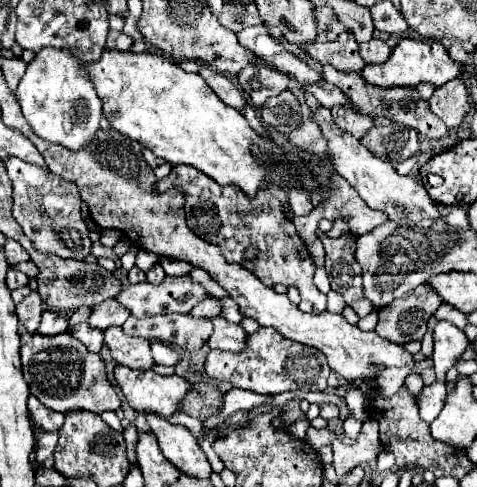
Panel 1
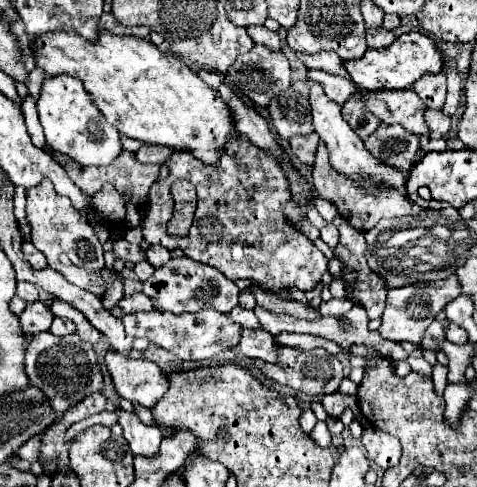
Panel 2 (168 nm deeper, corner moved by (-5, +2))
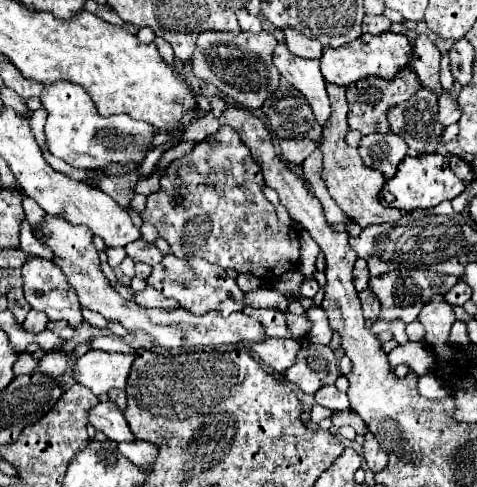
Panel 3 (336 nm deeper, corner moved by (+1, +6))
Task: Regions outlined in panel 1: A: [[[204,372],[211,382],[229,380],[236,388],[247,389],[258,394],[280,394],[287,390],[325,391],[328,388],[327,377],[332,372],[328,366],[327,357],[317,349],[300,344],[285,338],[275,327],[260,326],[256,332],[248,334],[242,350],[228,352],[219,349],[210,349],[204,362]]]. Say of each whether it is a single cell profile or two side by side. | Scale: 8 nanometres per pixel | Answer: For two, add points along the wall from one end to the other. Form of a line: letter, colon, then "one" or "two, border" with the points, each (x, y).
A: one

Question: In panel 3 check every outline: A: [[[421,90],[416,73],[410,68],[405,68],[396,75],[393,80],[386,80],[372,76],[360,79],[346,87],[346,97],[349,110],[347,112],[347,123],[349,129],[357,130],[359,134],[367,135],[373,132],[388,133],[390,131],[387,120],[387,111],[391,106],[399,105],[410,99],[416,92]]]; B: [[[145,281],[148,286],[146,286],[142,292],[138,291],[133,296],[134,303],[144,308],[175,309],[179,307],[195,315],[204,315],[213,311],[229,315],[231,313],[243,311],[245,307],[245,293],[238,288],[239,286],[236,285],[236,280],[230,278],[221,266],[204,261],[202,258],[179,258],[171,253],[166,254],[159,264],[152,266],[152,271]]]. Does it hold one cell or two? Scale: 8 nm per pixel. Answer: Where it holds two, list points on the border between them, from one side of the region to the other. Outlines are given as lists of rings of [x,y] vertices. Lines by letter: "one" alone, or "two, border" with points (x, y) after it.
A: one
B: two, border (148, 286), (150, 285), (166, 297), (171, 298), (179, 306)

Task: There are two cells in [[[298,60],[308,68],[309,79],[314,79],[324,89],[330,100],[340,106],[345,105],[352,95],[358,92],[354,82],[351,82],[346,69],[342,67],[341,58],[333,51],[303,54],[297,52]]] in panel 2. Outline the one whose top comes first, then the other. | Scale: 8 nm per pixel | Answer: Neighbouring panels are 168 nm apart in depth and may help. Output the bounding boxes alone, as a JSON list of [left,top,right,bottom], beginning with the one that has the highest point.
[[296,51,348,76],[308,70,358,106]]

